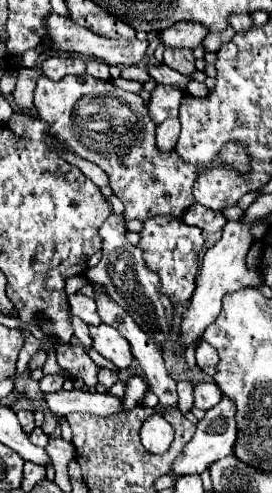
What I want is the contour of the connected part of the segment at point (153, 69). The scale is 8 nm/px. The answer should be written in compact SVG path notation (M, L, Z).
M149 63L149 75L151 75L151 79L155 79L157 83L165 83L165 85L173 85L173 83L175 83L175 85L181 87L181 89L185 89L185 87L187 87L187 81L189 81L189 77L173 71L171 67L167 67L167 65L163 65L163 63L159 63L159 65L151 65L151 63Z

